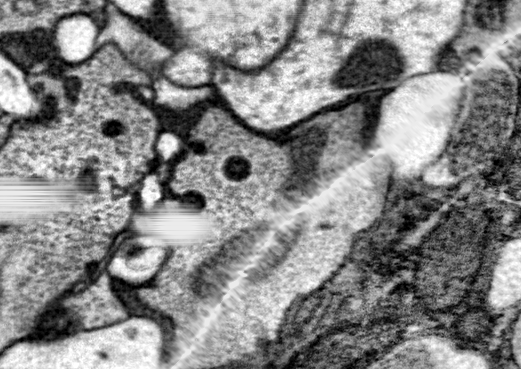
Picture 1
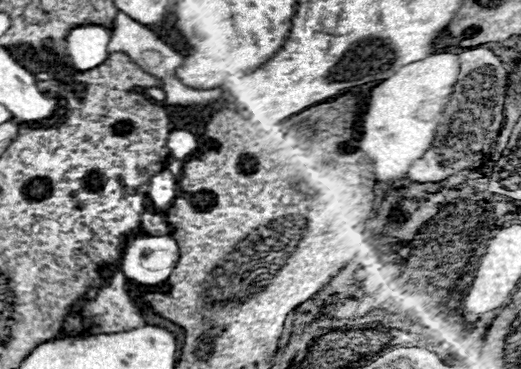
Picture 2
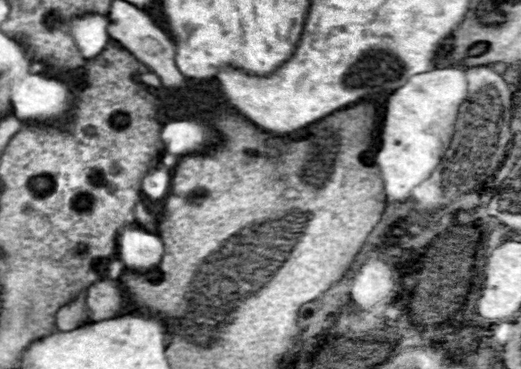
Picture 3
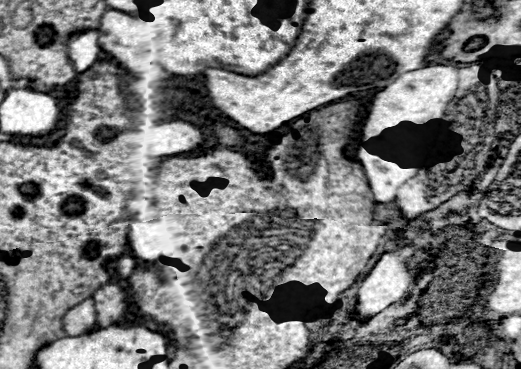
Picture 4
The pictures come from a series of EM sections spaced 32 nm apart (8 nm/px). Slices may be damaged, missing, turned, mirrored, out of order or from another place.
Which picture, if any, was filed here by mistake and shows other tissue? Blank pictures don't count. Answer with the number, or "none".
none

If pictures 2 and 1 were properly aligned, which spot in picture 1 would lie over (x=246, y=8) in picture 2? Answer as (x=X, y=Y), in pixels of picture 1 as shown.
(x=249, y=8)

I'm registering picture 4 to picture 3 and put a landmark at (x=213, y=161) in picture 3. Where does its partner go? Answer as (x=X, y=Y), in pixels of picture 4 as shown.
(x=198, y=159)

